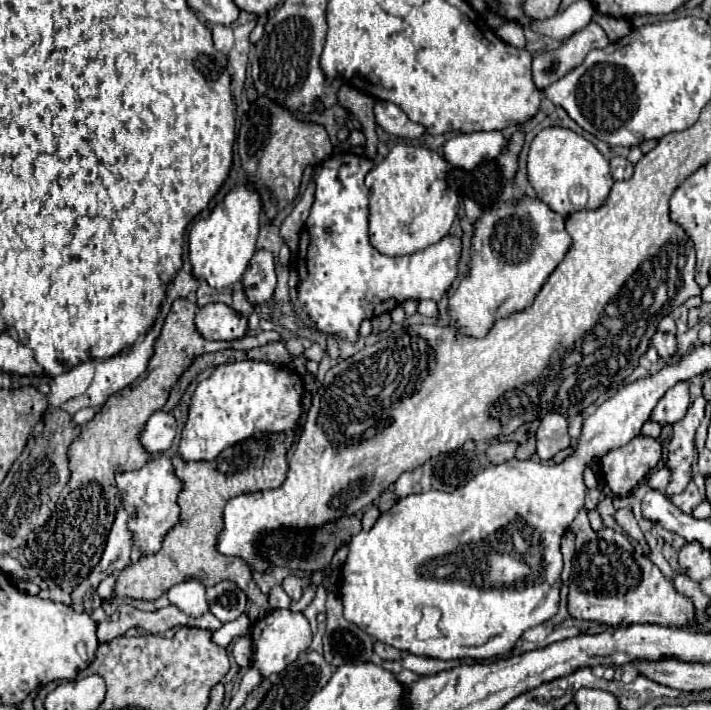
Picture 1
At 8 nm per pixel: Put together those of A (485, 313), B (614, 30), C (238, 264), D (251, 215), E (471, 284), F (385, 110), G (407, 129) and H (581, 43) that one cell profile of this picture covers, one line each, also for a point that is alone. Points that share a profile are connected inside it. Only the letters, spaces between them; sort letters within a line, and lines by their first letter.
A E
B
C D
F G
H

